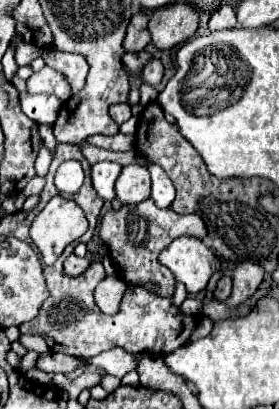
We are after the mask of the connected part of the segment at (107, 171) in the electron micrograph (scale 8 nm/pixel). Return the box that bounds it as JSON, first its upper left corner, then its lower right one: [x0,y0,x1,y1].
[90,162,122,200]

